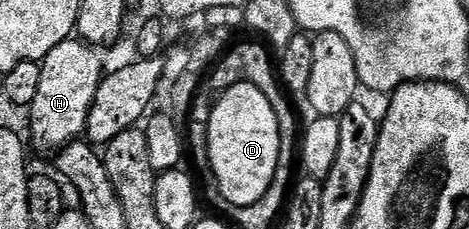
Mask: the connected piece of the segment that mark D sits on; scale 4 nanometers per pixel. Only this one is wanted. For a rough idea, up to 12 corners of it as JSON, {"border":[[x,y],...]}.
{"border":[[227,87],[206,136],[216,190],[237,207],[268,193],[280,125],[265,91]]}

